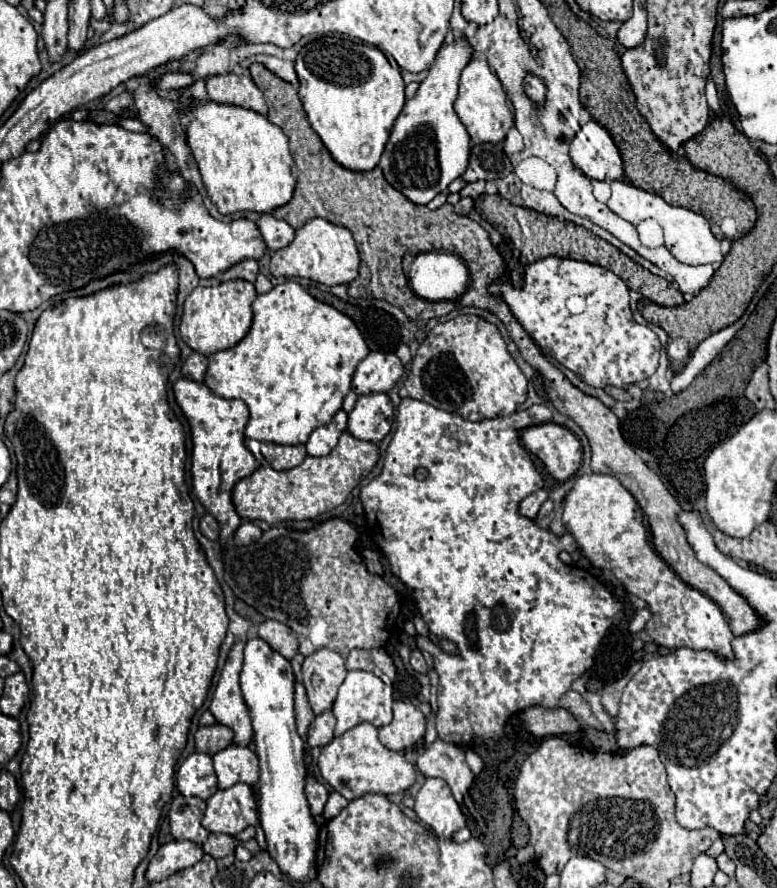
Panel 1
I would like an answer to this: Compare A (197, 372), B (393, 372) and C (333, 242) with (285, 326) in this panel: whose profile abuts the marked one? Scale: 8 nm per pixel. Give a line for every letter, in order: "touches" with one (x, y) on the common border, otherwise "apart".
A: touches (207, 368)
B: touches (355, 370)
C: touches (290, 278)

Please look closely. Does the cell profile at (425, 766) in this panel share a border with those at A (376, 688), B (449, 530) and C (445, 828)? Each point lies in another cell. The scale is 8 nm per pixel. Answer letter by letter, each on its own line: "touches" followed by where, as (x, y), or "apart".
A: apart
B: touches (451, 742)
C: touches (447, 783)

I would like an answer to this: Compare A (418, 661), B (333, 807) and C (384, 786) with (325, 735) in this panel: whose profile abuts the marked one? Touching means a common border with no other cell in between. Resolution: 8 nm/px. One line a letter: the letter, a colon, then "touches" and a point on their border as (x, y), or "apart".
A: apart
B: apart
C: touches (328, 742)

